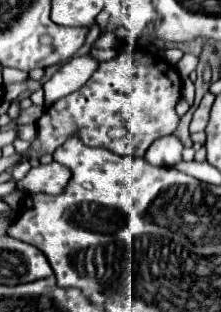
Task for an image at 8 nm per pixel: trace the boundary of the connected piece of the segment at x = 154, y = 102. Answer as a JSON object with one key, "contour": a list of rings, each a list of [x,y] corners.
{"contour":[[[140,45],[118,49],[118,55],[100,63],[78,91],[58,99],[46,109],[38,119],[36,139],[28,149],[30,159],[54,153],[54,149],[70,137],[78,137],[88,147],[102,147],[118,155],[144,157],[152,141],[176,131],[180,117],[174,107],[182,95],[184,75],[181,73],[193,72],[197,64],[198,57],[190,53],[185,53],[174,67]]]}

